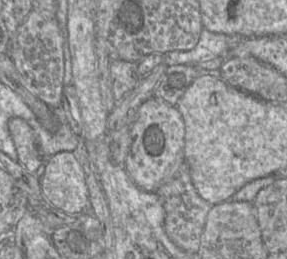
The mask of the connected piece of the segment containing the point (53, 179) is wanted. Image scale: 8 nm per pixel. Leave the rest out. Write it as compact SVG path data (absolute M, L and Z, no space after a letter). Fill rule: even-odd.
M59 152L44 162L40 187L45 199L69 215L86 211L89 195L82 166L72 152Z

